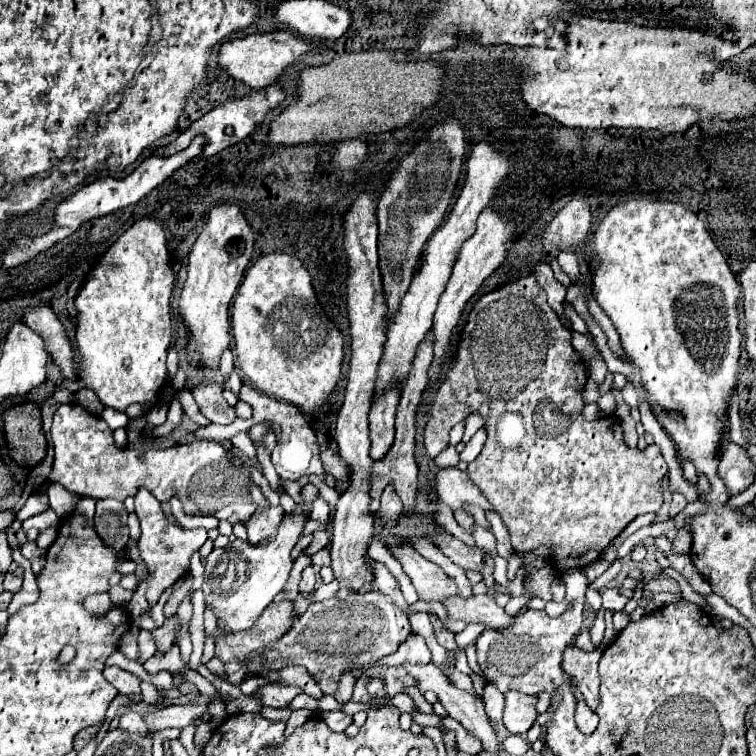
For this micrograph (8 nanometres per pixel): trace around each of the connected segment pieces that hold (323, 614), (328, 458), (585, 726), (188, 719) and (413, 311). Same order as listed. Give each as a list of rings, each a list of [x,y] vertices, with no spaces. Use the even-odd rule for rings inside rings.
[[[369,591],[351,593],[345,601],[333,597],[321,603],[311,603],[307,611],[293,623],[289,633],[285,633],[285,637],[271,645],[271,649],[265,649],[259,669],[275,671],[287,665],[301,665],[319,683],[323,693],[333,695],[341,673],[367,661],[375,661],[389,653],[395,653],[395,649],[409,635],[409,619],[391,603],[387,595]]]
[[[327,449],[327,451],[321,453],[321,461],[323,461],[327,473],[331,473],[337,481],[341,481],[341,483],[347,483],[349,481],[351,471],[347,469],[347,463],[337,457],[337,453],[333,453],[331,449]]]
[[[573,685],[573,693],[577,695],[577,701],[579,701],[579,709],[577,709],[577,713],[575,713],[577,727],[579,727],[583,733],[593,733],[593,731],[597,729],[597,725],[599,725],[599,717],[585,705],[585,699],[583,699],[583,695],[575,689],[575,685]]]
[[[199,695],[197,699],[185,703],[185,705],[175,705],[175,707],[165,707],[161,711],[149,713],[145,715],[145,723],[149,729],[159,731],[165,727],[179,727],[185,729],[187,725],[191,725],[195,719],[199,719],[201,715],[207,713],[209,703],[213,701],[213,697],[209,695]]]
[[[477,143],[469,161],[467,161],[467,181],[463,185],[463,191],[457,199],[457,203],[453,205],[453,211],[449,213],[449,219],[445,221],[445,225],[441,225],[433,237],[427,241],[425,245],[425,255],[423,255],[423,263],[419,267],[419,273],[413,277],[405,297],[399,303],[397,313],[391,317],[389,327],[387,327],[387,343],[385,343],[385,353],[379,361],[379,369],[377,369],[377,381],[375,381],[375,393],[371,397],[371,403],[375,403],[383,391],[387,387],[401,387],[403,381],[407,379],[417,347],[423,341],[423,337],[427,335],[427,331],[431,329],[431,321],[433,321],[433,313],[437,307],[437,301],[451,277],[451,269],[455,263],[455,257],[463,245],[463,241],[467,241],[473,233],[475,233],[475,223],[479,213],[485,209],[485,205],[489,203],[489,199],[493,197],[495,187],[499,185],[499,181],[507,175],[511,167],[511,161],[505,153],[495,151],[489,143]]]

